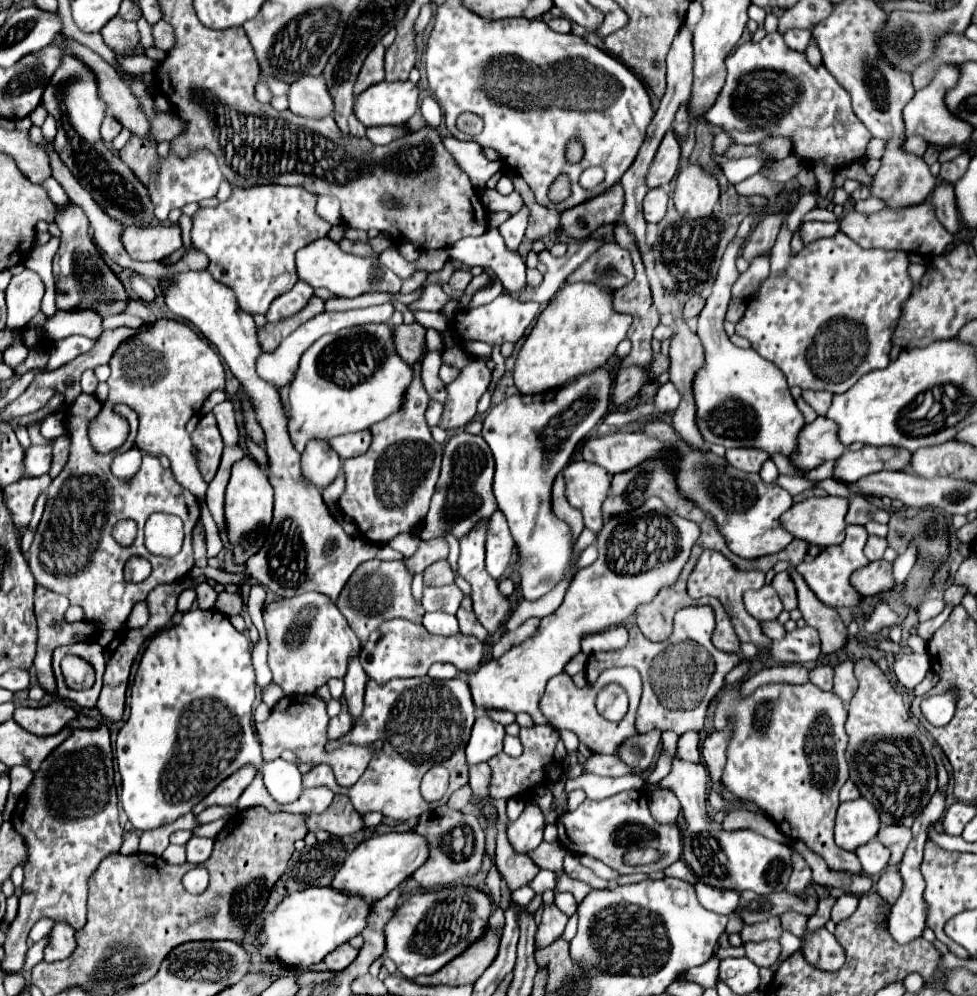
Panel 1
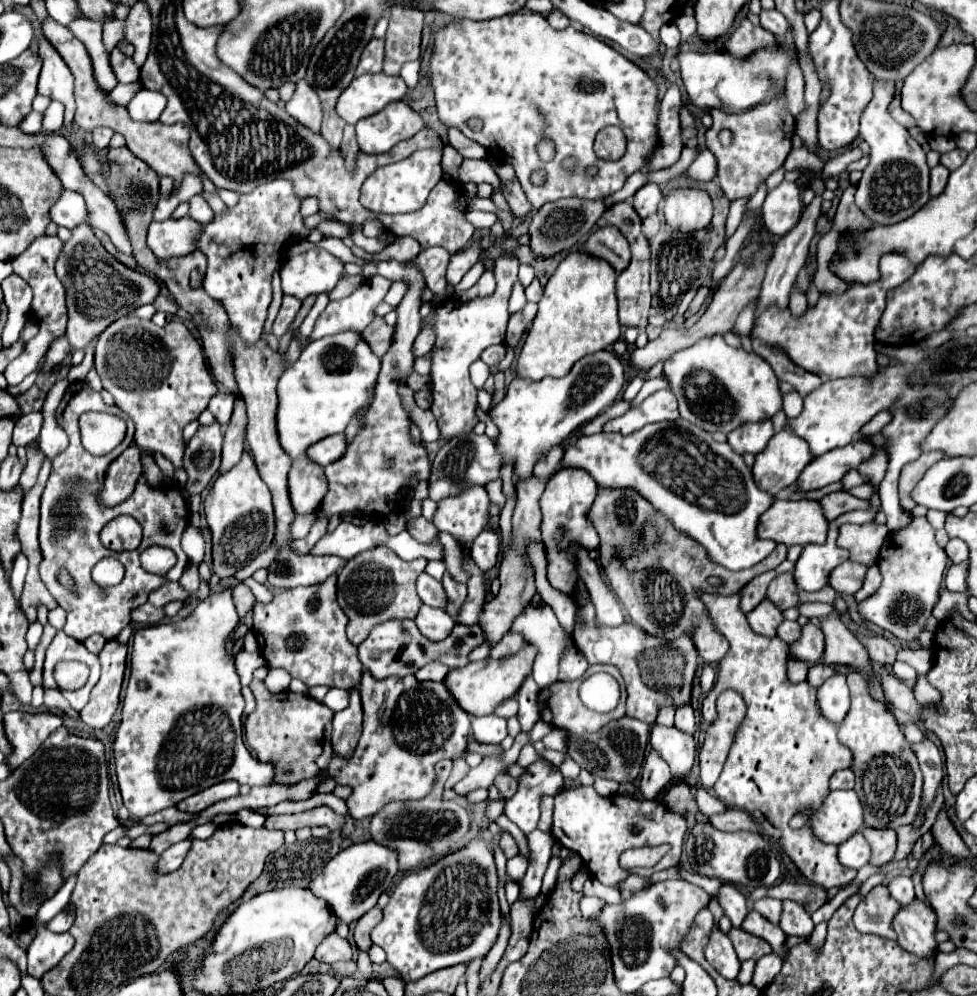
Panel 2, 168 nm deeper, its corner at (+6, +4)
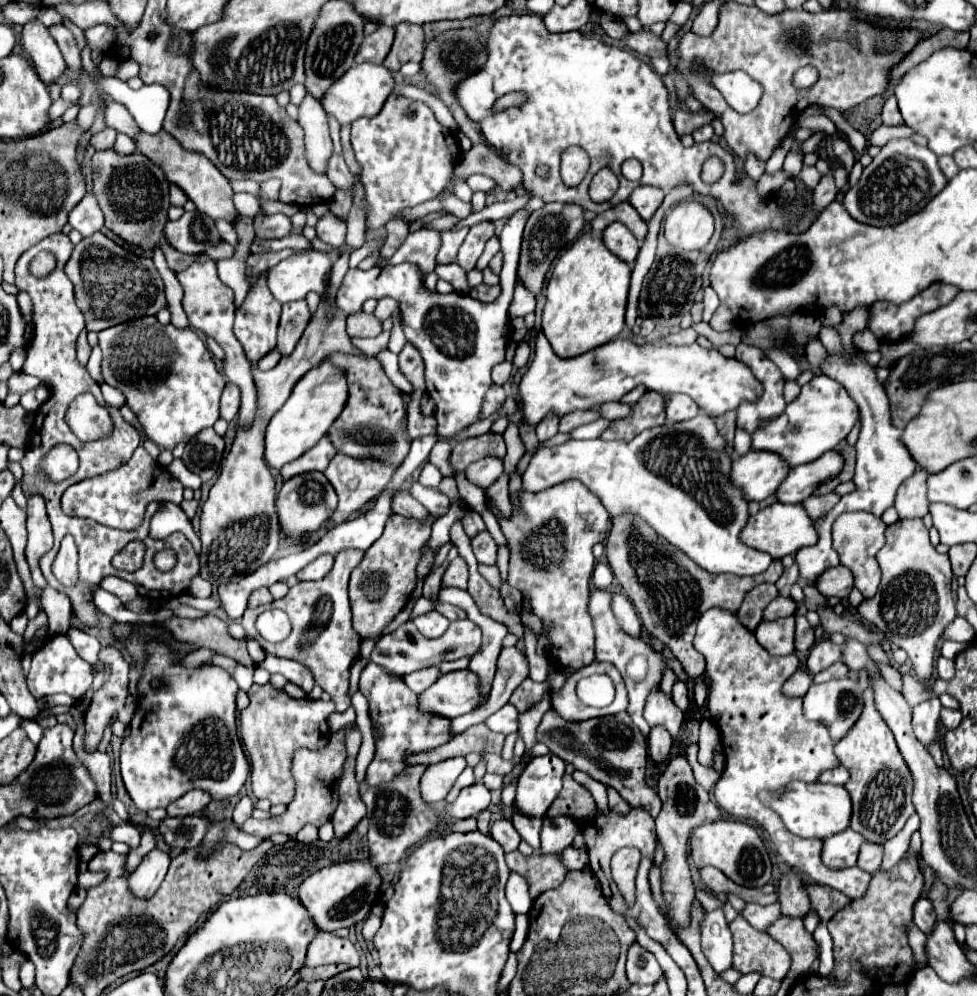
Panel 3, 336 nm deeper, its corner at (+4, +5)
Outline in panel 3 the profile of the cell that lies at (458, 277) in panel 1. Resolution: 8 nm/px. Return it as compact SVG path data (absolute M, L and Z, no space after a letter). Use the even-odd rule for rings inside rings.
M481 222L477 226L473 226L465 238L465 242L461 244L459 252L457 252L457 264L469 272L475 268L475 262L479 260L479 256L483 254L483 248L487 244L487 240L495 234L495 228L491 222Z

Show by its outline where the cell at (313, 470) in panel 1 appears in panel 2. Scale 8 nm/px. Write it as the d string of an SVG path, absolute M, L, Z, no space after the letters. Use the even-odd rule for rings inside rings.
M307 457L295 459L289 471L289 499L297 515L315 513L325 497L325 473L323 467Z

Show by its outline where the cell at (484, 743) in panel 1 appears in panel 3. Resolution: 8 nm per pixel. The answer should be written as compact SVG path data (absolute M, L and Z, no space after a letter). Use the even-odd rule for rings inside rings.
M507 704L503 706L501 710L497 710L495 714L491 714L487 718L487 728L493 730L493 732L501 732L501 734L511 734L511 732L517 732L517 710Z

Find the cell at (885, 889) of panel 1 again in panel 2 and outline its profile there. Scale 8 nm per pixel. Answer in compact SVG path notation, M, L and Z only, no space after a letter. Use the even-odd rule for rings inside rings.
M895 877L889 883L889 893L893 895L893 899L899 901L899 905L909 905L915 899L913 881L909 877Z

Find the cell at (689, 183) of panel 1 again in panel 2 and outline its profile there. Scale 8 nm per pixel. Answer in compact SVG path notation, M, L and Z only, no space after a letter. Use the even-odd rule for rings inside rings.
M677 189L665 199L665 219L673 231L701 231L711 223L713 203L701 189Z

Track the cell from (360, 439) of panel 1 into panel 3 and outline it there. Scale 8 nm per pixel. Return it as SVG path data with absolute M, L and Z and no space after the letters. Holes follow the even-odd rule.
M325 436L325 438L321 438L317 442L317 446L313 446L311 450L307 450L307 454L303 454L295 462L283 466L281 468L281 476L289 478L289 476L295 476L295 474L301 474L301 472L311 472L311 470L321 470L323 472L335 454L337 454L335 446Z

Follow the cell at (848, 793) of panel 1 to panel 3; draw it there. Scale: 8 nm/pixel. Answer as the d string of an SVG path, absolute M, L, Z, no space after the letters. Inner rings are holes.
M837 766L837 768L833 768L833 770L827 770L827 772L823 772L821 774L821 778L819 778L819 782L827 782L827 784L847 784L847 780L851 778L851 774L849 774L849 770L845 768L845 766Z

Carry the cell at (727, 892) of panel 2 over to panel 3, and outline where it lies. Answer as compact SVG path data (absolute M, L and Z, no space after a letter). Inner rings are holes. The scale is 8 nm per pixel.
M779 902L771 904L771 906L759 906L759 904L745 904L741 916L757 930L765 930L771 922L775 922L775 918L781 916L779 910Z

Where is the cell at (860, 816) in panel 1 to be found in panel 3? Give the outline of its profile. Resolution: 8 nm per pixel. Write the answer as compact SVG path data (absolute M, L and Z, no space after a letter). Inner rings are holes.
M791 782L783 790L763 792L761 802L769 804L781 816L787 830L801 838L825 840L849 828L849 822L851 822L851 796L845 790L845 786L833 786L833 784L821 784L821 782L815 782L815 784Z

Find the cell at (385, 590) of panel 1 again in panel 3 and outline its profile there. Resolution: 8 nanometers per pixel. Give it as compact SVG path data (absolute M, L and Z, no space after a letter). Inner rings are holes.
M393 514L387 520L385 532L379 542L365 552L361 564L351 572L349 580L349 602L353 610L353 628L361 638L377 638L393 618L403 610L411 592L417 584L417 566L421 562L421 546L431 536L433 516L427 522L415 522L413 518L403 518Z

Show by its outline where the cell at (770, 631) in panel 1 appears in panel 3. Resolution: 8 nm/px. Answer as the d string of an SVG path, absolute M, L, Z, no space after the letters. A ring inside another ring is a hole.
M797 616L797 628L795 628L795 650L797 652L807 652L815 642L813 628L809 626L805 616Z

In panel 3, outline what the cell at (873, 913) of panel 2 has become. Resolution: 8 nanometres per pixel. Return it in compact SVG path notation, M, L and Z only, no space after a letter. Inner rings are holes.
M911 922L907 926L907 938L909 938L909 946L915 950L915 962L919 962L919 966L925 966L927 960L925 960L925 954L923 954L923 948L925 948L925 934Z

